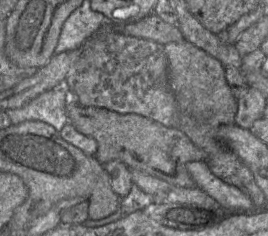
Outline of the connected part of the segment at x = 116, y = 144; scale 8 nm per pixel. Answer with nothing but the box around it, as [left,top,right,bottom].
[66,99,206,187]

